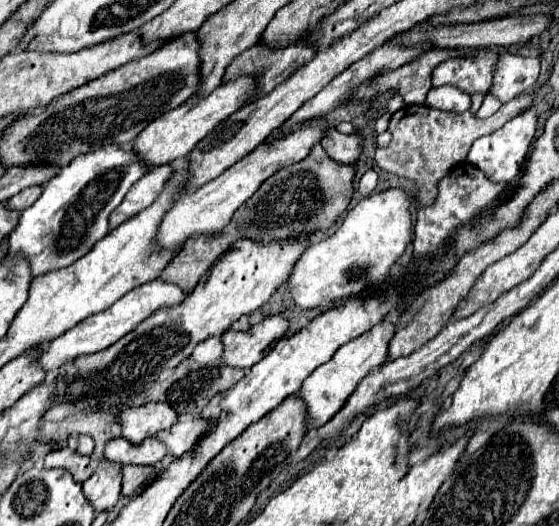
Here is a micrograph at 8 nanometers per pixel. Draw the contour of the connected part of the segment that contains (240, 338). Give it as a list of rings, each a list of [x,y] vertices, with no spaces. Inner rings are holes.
[[[266,317],[262,323],[252,325],[246,333],[230,329],[222,335],[222,343],[226,345],[222,359],[230,367],[248,369],[256,365],[268,349],[286,335],[286,331],[288,321],[284,317]]]

